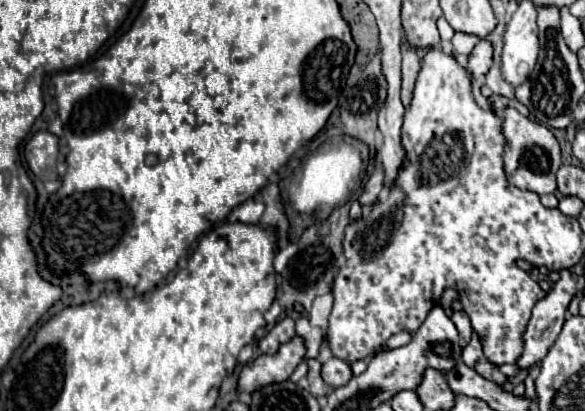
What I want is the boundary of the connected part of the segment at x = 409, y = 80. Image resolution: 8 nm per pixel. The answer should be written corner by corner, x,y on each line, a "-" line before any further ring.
406,41
402,43
402,103
408,107
414,91
414,83
420,71
420,57
414,49
408,49

